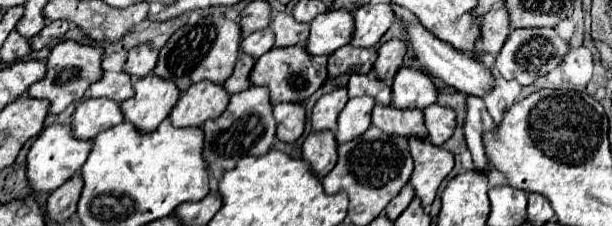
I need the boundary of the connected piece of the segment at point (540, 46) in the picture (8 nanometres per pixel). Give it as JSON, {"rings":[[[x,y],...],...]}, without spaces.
{"rings":[[[537,27],[537,29],[513,29],[507,37],[503,49],[495,57],[493,69],[501,73],[503,79],[515,79],[521,85],[531,85],[537,75],[547,75],[553,71],[561,57],[565,57],[567,45],[565,41],[551,29],[551,27]]]}

